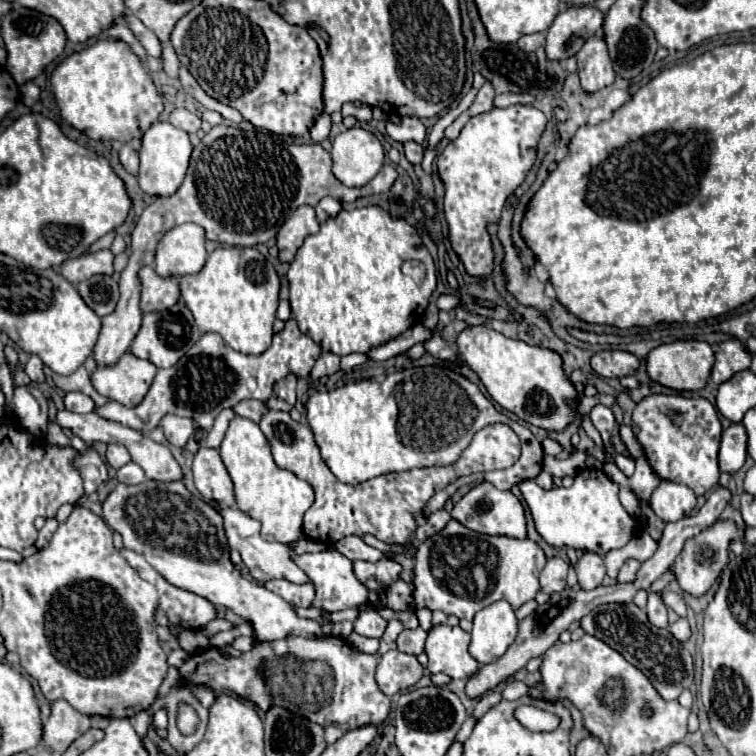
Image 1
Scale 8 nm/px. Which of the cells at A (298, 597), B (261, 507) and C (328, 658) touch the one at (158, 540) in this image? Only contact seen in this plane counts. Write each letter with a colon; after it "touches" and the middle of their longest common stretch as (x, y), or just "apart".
A: touches (279, 595)
B: apart
C: touches (289, 636)

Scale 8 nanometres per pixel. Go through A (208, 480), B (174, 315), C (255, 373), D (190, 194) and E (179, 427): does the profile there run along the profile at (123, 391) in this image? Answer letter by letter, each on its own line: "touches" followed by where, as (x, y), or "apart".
A: apart
B: touches (143, 358)
C: touches (144, 395)
D: touches (115, 362)
E: apart

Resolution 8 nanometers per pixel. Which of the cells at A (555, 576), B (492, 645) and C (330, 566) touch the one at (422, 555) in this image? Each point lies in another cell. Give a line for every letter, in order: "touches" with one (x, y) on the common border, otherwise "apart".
A: touches (540, 573)
B: touches (492, 603)
C: apart

